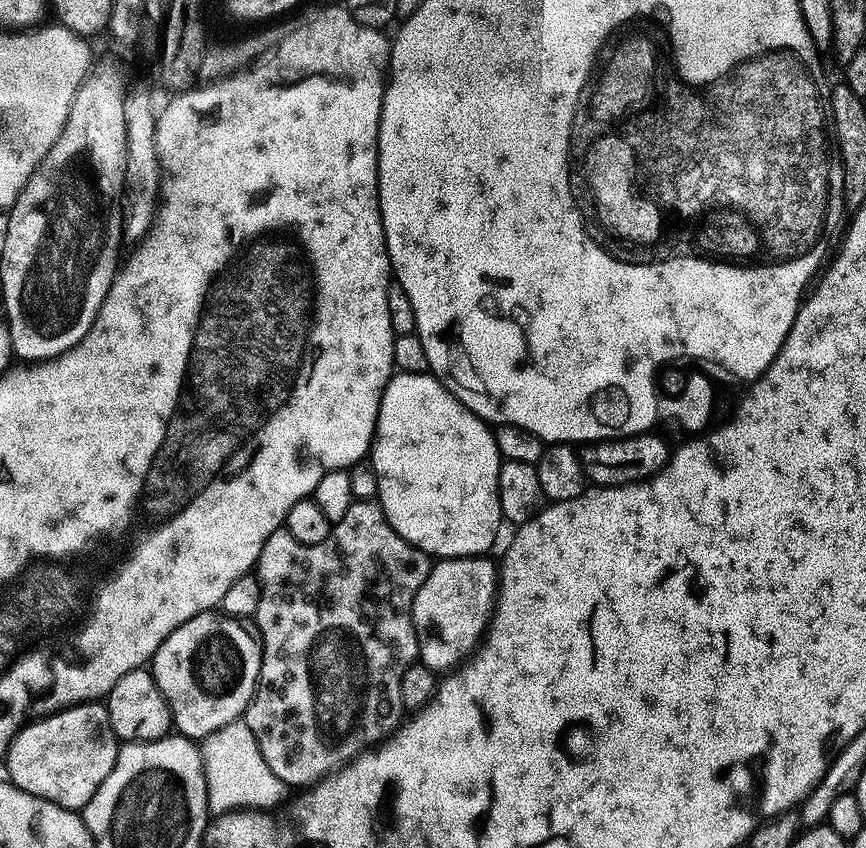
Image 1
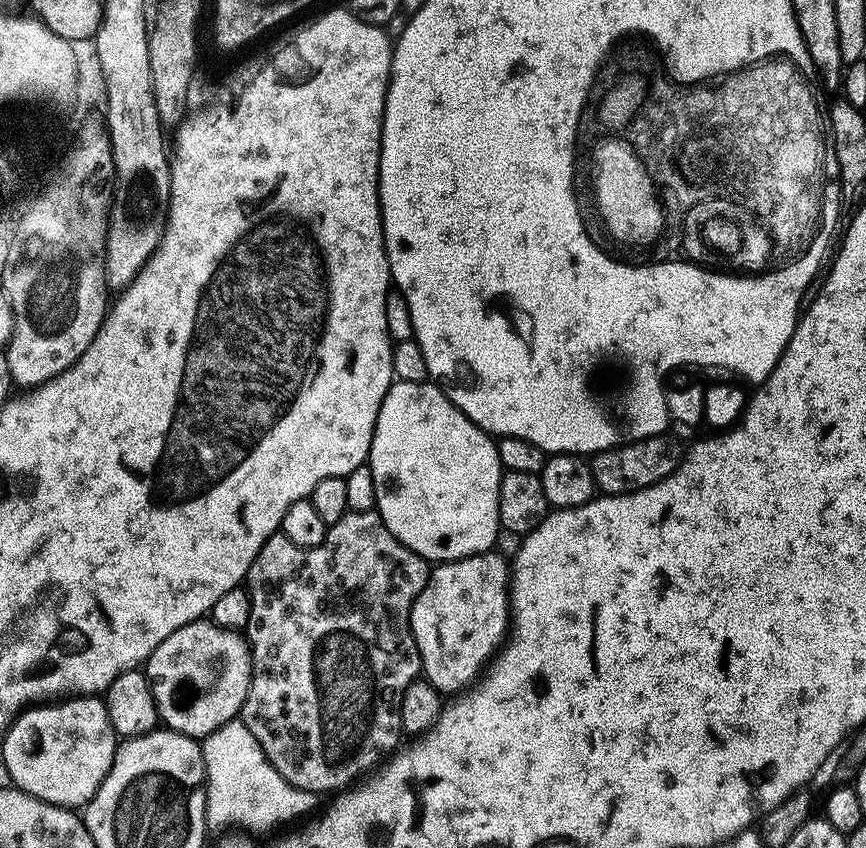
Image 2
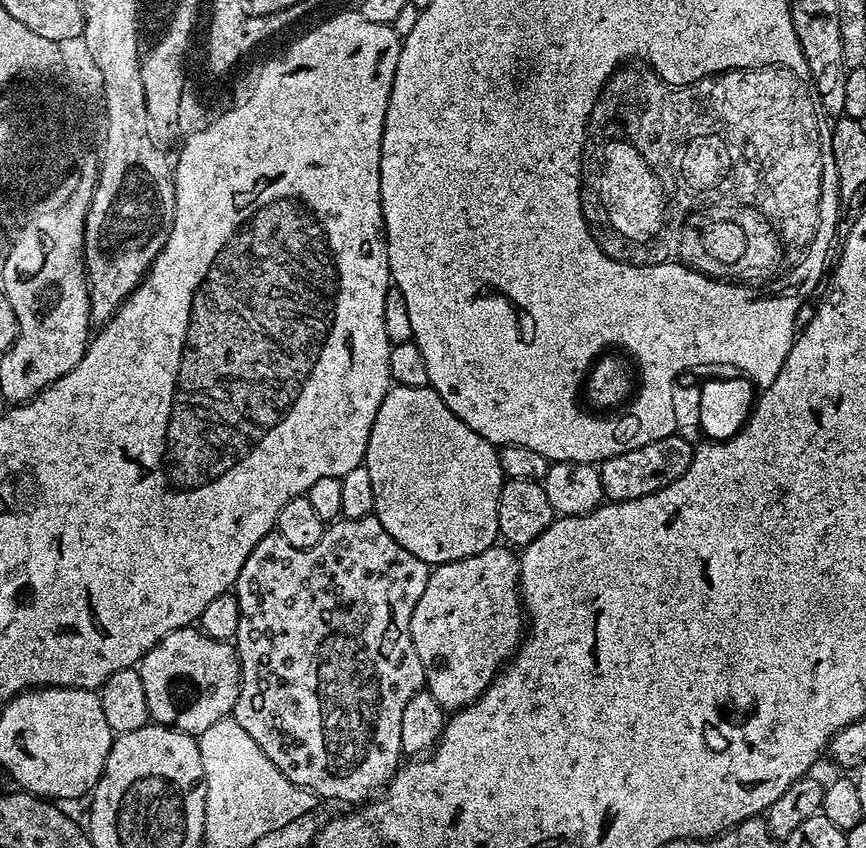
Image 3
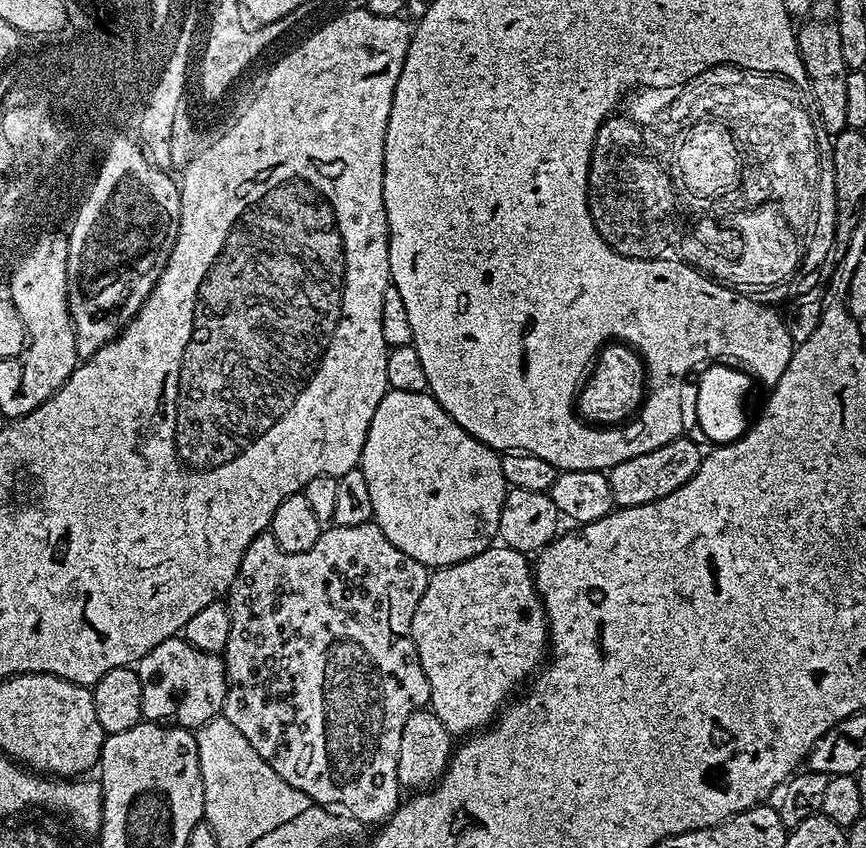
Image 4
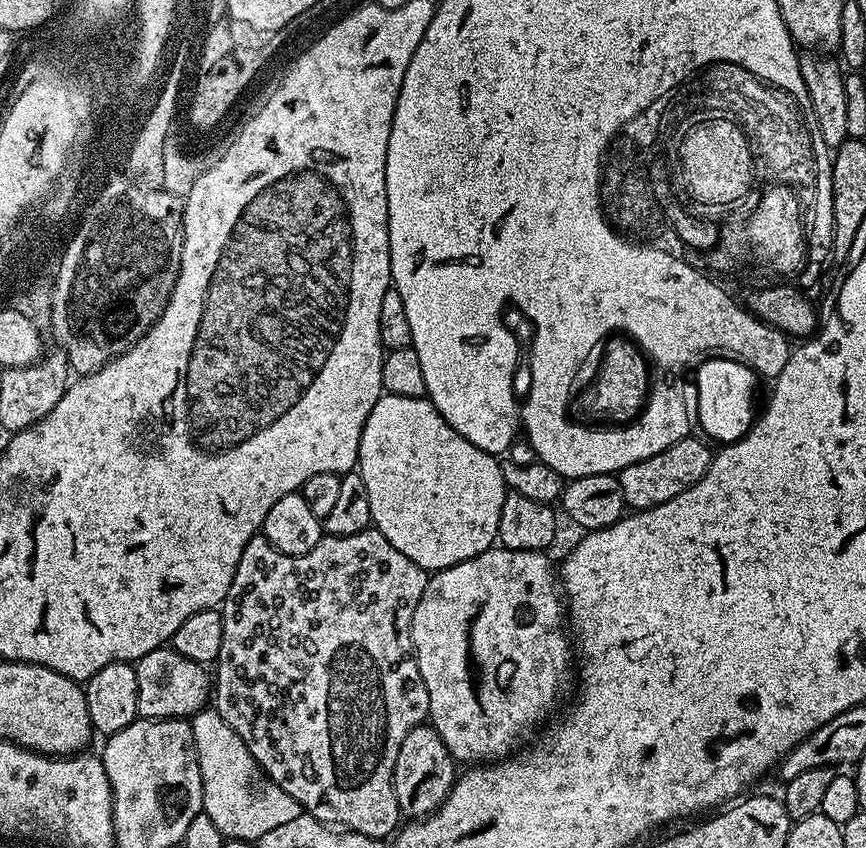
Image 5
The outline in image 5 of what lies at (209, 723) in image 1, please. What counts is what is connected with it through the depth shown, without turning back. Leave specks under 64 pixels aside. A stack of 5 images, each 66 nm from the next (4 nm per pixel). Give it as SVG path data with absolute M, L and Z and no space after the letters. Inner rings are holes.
M171 646L155 648L150 654L135 661L134 667L138 678L138 710L145 720L191 718L209 703L209 669L178 654Z

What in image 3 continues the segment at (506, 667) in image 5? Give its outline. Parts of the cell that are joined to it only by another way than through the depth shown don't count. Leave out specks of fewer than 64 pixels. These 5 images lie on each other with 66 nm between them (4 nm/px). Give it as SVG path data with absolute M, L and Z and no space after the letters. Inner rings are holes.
M493 546L470 558L435 565L428 573L426 590L422 590L418 606L414 606L410 622L414 650L418 650L424 667L427 691L445 710L459 710L473 704L492 685L493 670L499 669L506 660L496 649L499 644L508 654L520 647L526 628L520 599L520 562L511 547L500 547ZM480 632L489 636L488 644L492 649L485 654L484 664L491 670L475 668Z

